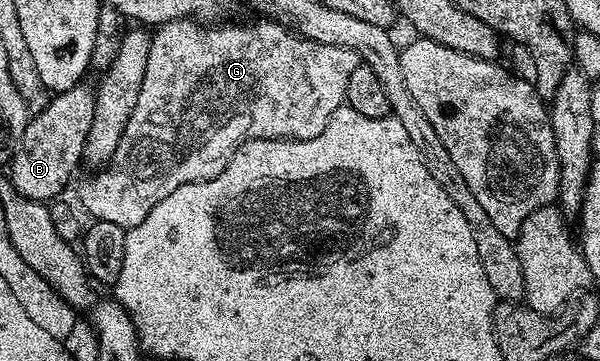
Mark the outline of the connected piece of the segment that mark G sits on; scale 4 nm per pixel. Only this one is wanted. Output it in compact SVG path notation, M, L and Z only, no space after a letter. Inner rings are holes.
M181 18L176 22L163 22L161 26L153 31L150 40L150 51L148 60L144 68L144 84L140 88L140 100L136 100L136 108L132 108L132 114L128 120L128 128L124 128L124 136L120 136L120 144L116 148L114 155L110 157L105 168L99 169L98 174L91 182L86 182L82 186L82 206L81 209L91 215L91 219L99 222L111 222L120 224L126 231L133 226L138 226L152 212L152 208L168 192L176 192L184 184L193 182L207 182L216 177L232 160L235 150L246 142L251 142L257 138L285 138L299 142L300 140L312 140L320 136L320 132L326 130L328 120L332 112L336 112L346 101L346 89L348 80L352 77L352 72L360 64L358 54L348 48L330 47L328 44L314 42L312 39L303 36L285 34L282 30L277 30L271 21L263 21L264 24L256 26L222 26L219 30L210 30L209 25L199 24L197 21Z

